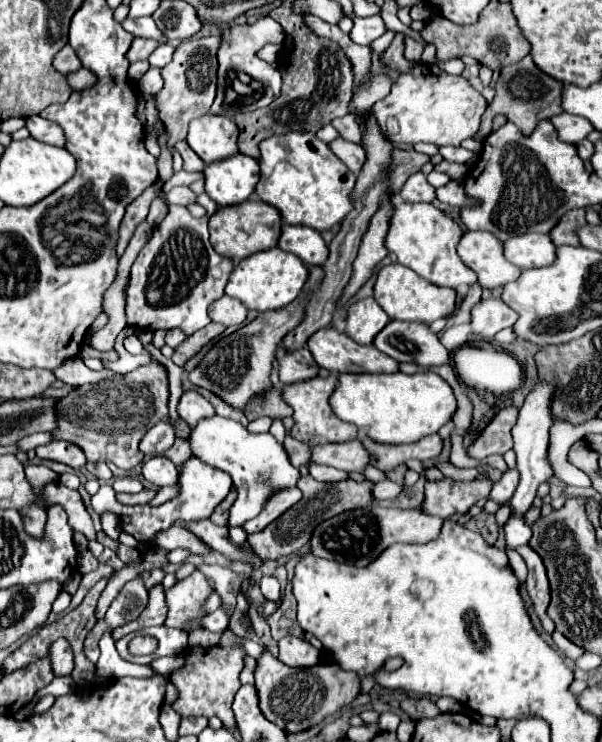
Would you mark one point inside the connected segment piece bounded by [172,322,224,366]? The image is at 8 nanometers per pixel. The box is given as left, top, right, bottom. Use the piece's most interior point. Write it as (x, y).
(192, 344)

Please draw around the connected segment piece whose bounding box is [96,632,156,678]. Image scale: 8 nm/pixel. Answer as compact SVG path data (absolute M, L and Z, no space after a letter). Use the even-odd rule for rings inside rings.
M106 632L100 640L100 660L96 662L96 674L100 678L122 678L122 676L134 676L134 678L152 678L156 672L150 666L140 666L140 664L130 664L122 660L116 654L114 638L110 632Z

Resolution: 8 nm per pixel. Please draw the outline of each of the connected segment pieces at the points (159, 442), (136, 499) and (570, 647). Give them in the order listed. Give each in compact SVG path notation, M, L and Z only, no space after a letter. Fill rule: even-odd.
M158 422L156 426L152 426L146 436L140 442L140 450L146 456L154 456L154 454L164 454L172 444L174 444L174 426L170 422Z
M144 488L138 494L118 494L118 500L122 504L148 504L152 498L156 496L156 490L152 488Z
M554 632L552 634L552 638L554 638L554 642L556 642L556 646L558 646L558 650L566 656L566 658L570 658L570 660L576 660L584 650L582 648L578 648L576 644L570 644L560 632Z

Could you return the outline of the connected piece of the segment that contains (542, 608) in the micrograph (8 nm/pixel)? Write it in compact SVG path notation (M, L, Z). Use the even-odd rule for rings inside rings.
M526 544L526 546L520 546L516 550L524 562L528 564L528 580L526 580L526 590L528 590L528 596L532 598L532 604L534 604L534 612L538 614L540 622L542 622L542 628L552 634L554 632L554 622L548 618L546 614L546 608L550 604L550 582L548 582L548 576L546 576L546 566L542 562L542 558Z

